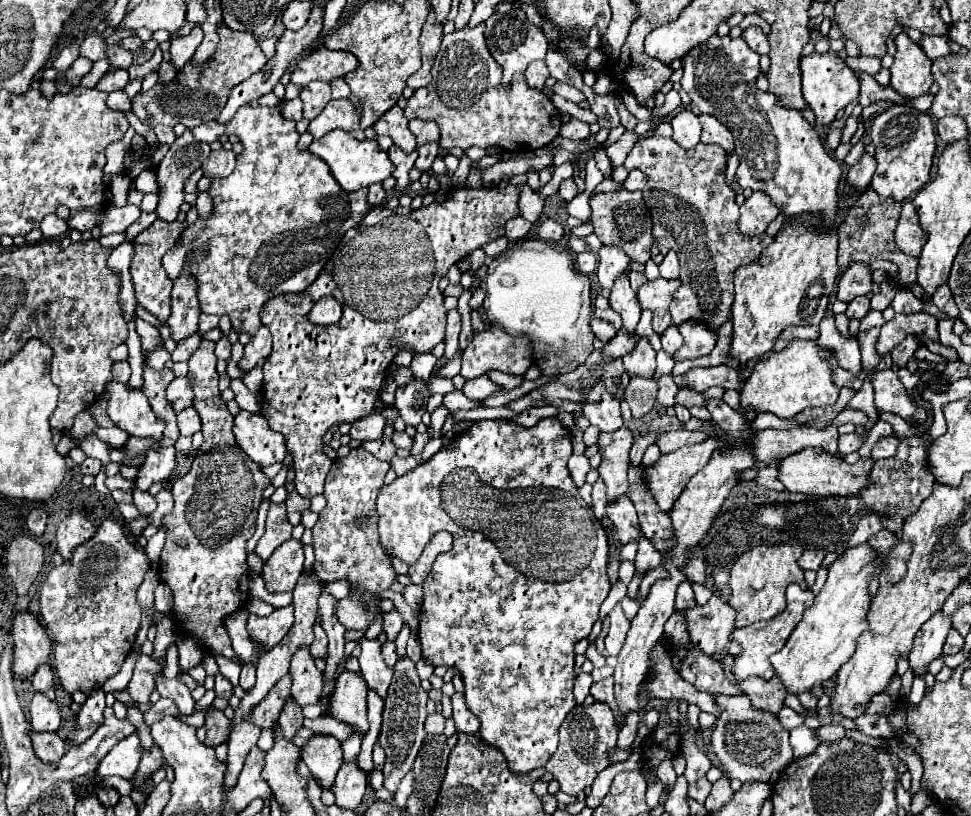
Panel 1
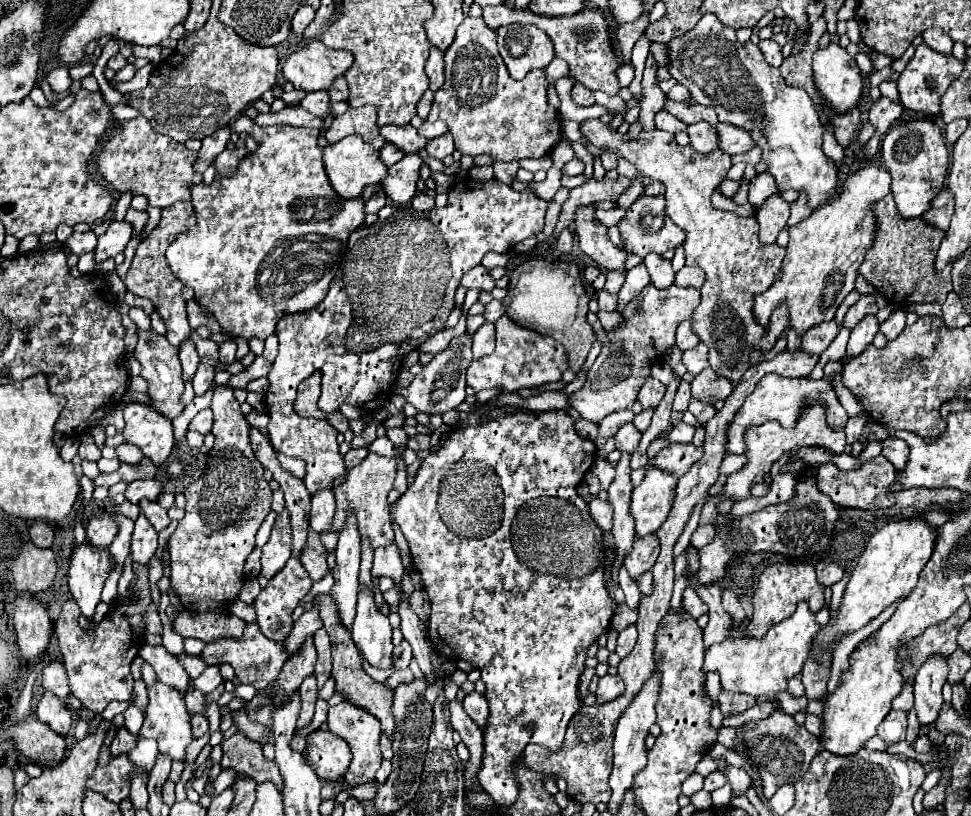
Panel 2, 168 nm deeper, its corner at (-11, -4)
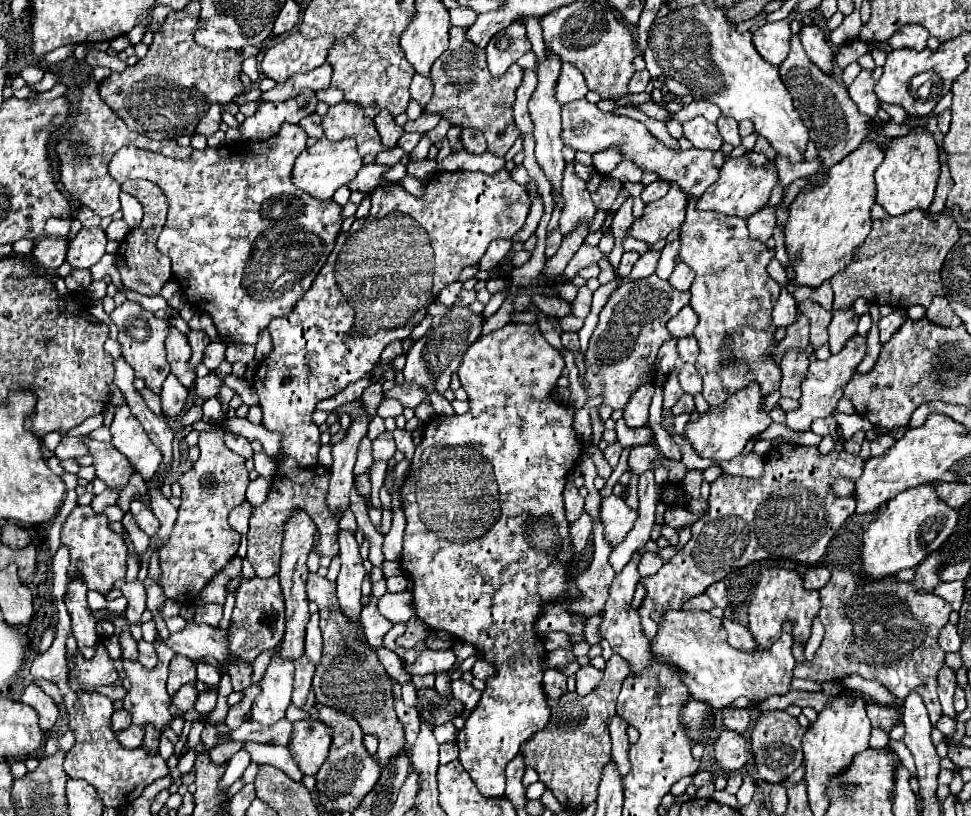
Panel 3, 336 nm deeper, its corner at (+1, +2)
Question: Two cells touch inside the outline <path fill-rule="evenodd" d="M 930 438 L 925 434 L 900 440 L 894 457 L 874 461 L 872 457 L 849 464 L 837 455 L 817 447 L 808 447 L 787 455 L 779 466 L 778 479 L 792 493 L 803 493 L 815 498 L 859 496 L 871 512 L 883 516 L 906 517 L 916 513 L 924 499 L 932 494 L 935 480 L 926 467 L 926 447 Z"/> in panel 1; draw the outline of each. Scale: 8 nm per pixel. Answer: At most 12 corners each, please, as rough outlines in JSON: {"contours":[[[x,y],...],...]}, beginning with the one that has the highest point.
{"contours":[[[925,434],[875,461],[859,496],[871,512],[916,513],[935,480]],[[808,447],[783,458],[792,493],[860,496],[874,463]]]}

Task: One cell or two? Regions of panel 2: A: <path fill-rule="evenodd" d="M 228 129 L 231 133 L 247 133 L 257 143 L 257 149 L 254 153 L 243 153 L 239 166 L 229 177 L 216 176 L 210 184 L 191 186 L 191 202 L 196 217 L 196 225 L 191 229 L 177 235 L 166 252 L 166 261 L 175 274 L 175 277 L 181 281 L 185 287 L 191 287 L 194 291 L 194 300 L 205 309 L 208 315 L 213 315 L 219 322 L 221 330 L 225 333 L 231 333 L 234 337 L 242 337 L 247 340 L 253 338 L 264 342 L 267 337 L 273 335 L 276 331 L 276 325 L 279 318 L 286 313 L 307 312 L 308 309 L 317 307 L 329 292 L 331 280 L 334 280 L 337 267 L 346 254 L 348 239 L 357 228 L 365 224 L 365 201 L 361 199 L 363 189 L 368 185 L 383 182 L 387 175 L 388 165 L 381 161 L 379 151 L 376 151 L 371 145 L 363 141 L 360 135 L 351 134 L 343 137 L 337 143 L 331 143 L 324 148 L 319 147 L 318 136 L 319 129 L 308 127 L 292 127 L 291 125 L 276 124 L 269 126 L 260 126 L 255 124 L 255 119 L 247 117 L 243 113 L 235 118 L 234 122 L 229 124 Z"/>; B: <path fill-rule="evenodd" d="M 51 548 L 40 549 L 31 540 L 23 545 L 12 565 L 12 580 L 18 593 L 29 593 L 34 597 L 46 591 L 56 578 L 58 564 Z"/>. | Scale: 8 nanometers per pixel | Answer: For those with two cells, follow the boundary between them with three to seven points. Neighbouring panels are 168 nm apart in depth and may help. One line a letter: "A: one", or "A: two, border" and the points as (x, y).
A: two, border (323, 148), (322, 163), (331, 187), (344, 199), (359, 197)
B: one

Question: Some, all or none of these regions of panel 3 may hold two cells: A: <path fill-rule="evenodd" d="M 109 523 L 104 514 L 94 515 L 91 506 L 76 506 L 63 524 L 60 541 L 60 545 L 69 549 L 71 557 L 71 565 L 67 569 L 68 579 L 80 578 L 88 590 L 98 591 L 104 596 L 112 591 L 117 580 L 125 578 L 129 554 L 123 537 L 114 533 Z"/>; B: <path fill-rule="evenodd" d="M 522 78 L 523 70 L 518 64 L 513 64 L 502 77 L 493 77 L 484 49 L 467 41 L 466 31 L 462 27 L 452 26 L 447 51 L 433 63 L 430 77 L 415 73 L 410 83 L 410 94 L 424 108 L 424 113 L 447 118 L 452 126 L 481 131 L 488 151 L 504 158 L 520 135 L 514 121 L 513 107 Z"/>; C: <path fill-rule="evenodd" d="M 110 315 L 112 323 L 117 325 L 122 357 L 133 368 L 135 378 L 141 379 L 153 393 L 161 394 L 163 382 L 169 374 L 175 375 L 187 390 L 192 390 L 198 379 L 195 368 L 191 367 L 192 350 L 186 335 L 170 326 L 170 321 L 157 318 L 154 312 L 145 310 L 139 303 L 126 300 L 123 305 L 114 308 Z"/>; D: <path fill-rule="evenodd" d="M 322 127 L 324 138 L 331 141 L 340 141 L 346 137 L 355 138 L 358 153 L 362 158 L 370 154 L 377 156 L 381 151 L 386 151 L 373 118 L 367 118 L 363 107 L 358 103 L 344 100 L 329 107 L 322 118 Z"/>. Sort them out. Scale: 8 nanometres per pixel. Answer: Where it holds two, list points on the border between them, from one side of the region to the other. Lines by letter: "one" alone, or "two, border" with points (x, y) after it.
A: one
B: two, border (430, 77), (433, 91), (430, 100), (424, 108)
C: two, border (170, 326), (169, 334), (165, 339), (165, 357), (169, 363), (170, 373)
D: one

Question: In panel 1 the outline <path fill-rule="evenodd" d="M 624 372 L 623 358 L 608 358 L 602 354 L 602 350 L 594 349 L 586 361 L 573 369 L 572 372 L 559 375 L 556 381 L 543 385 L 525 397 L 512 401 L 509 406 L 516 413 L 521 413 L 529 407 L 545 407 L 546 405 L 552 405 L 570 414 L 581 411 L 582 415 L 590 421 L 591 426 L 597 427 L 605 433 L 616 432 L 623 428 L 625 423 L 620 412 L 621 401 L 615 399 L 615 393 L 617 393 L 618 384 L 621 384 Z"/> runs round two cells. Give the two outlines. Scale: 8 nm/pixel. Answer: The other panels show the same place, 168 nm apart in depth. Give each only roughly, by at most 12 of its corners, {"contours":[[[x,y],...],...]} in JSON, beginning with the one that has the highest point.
{"contours":[[[594,349],[509,406],[516,413],[552,405],[573,414],[615,396],[623,358]],[[605,392],[599,404],[581,413],[601,432],[616,432],[625,423],[620,403]]]}

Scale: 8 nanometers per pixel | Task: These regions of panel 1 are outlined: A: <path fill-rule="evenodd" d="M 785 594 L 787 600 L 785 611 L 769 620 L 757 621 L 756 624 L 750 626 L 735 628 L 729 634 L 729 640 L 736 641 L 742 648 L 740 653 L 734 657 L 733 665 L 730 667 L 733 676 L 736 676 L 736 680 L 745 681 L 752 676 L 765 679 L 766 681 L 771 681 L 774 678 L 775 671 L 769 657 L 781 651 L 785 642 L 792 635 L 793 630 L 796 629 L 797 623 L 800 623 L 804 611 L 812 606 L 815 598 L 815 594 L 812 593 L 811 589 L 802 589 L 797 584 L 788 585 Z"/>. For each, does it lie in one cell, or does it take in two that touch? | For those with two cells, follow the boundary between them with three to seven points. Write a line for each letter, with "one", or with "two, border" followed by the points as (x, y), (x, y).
A: one

